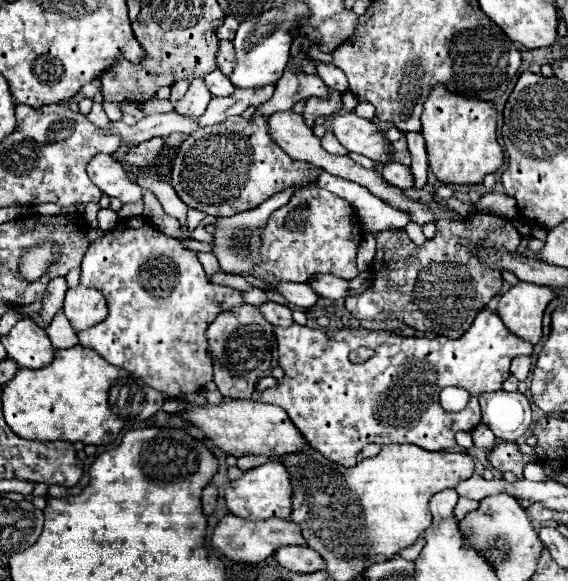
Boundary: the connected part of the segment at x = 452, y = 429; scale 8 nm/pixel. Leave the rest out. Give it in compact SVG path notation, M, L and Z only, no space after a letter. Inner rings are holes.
M481 310L471 328L459 338L451 340L445 336L437 338L405 338L393 332L369 332L341 328L335 332L323 332L321 328L307 328L293 322L289 328L275 326L279 366L285 370L285 378L275 388L263 390L263 402L281 406L305 440L321 450L329 460L351 468L357 462L357 454L369 442L375 444L415 444L425 450L447 450L455 446L455 432L471 432L481 424L481 410L477 396L483 392L501 390L501 384L509 378L509 364L515 356L531 354L533 346L513 336L495 312ZM357 348L375 350L373 358L353 364L349 354ZM445 386L457 386L471 392L471 400L461 412L447 412L439 404L439 392Z

